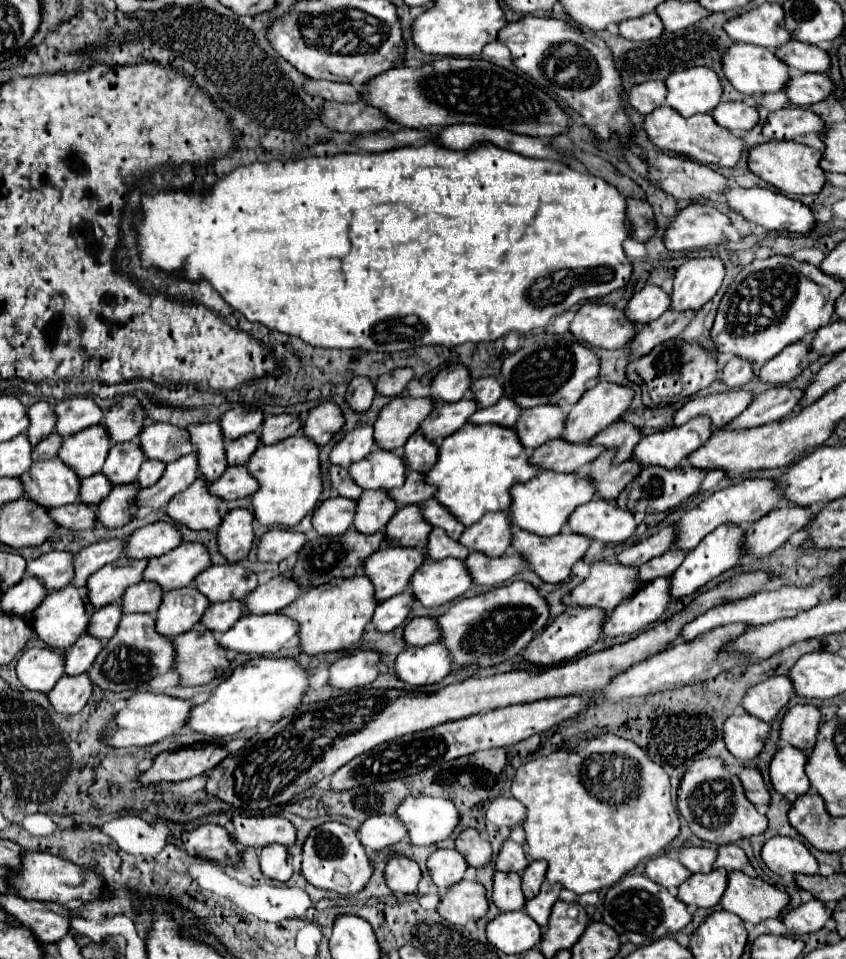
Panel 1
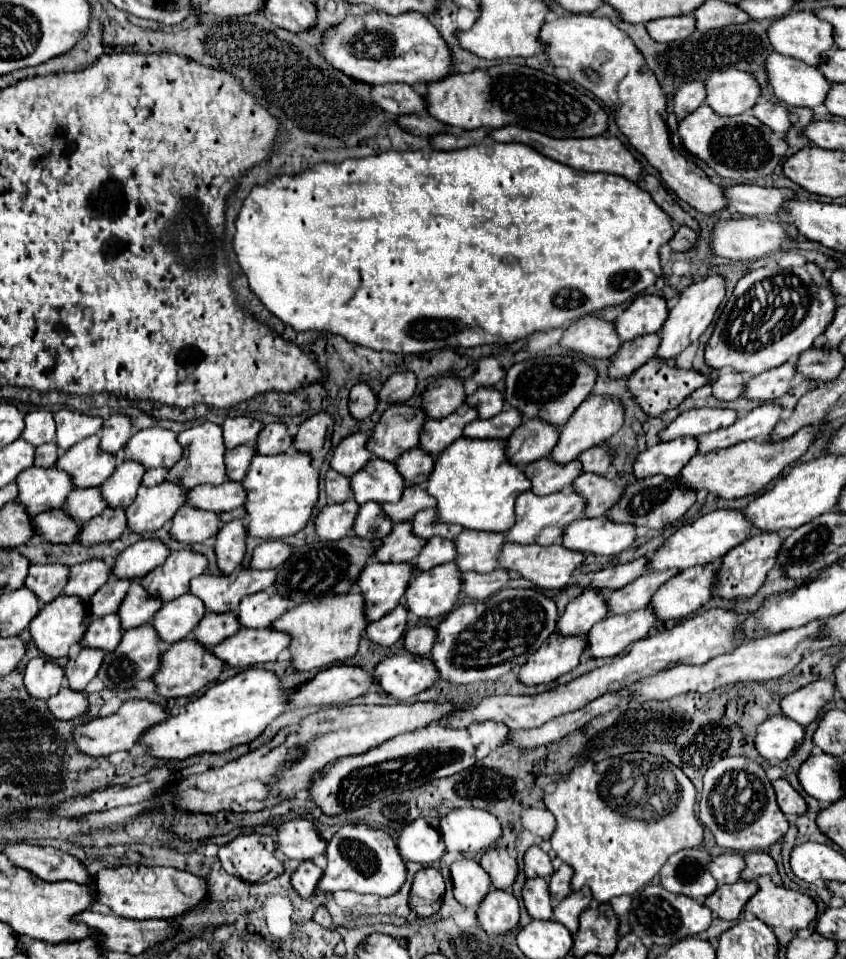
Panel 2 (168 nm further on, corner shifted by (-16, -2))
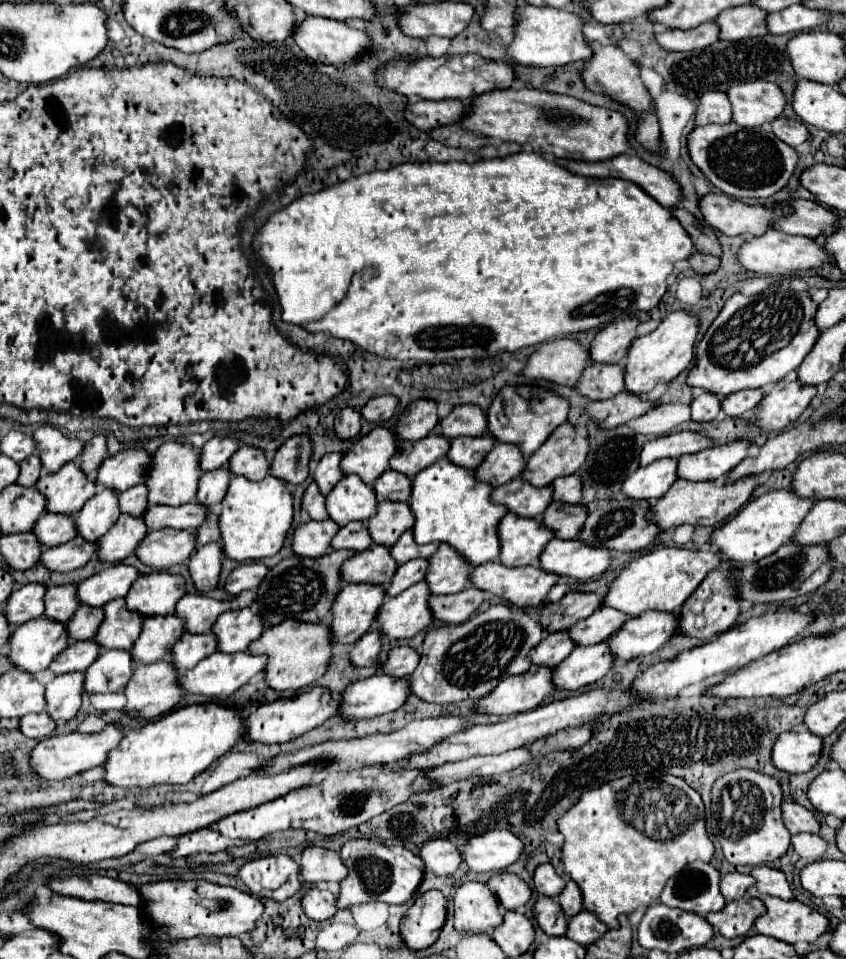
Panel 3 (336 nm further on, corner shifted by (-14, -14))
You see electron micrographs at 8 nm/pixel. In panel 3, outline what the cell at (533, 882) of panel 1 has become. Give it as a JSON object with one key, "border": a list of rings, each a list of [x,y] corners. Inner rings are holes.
{"border":[[[568,880],[564,892],[558,896],[558,902],[560,902],[566,916],[574,916],[574,914],[578,914],[578,910],[584,910],[582,892],[580,892],[578,884],[572,882],[572,880]]]}

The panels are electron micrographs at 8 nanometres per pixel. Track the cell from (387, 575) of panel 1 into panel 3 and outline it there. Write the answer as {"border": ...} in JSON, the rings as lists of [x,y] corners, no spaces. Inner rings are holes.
{"border":[[[350,584],[344,586],[332,604],[330,634],[334,644],[352,644],[372,626],[374,614],[384,600],[382,586]]]}

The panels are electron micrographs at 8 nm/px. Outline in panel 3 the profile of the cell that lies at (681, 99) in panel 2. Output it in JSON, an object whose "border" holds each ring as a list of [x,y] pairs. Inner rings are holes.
{"border":[[[706,92],[696,108],[696,126],[704,124],[730,124],[732,104],[726,92]]]}

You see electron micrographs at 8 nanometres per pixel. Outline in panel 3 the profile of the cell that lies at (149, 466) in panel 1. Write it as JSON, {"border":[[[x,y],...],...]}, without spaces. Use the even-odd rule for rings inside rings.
{"border":[[[138,484],[126,492],[120,494],[118,498],[120,512],[130,514],[130,516],[142,516],[142,510],[146,510],[146,486]]]}

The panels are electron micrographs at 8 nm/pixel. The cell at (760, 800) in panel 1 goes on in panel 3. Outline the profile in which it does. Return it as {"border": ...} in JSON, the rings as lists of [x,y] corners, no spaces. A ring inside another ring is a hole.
{"border":[[[782,802],[782,818],[790,834],[800,834],[800,832],[818,834],[820,830],[820,822],[814,816],[814,812],[798,806],[796,802]]]}

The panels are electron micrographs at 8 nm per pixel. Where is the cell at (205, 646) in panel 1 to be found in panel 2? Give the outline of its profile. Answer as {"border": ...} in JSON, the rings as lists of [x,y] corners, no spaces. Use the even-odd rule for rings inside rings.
{"border":[[[186,638],[176,644],[172,644],[168,650],[164,650],[162,666],[154,676],[154,682],[158,684],[158,694],[164,698],[180,698],[180,696],[194,696],[200,690],[204,690],[208,684],[214,684],[222,670],[226,668],[220,658],[212,654],[206,646],[202,646],[196,638]]]}

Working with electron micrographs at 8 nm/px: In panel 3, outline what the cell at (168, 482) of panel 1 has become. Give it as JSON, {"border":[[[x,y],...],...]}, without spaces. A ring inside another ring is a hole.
{"border":[[[122,514],[114,526],[96,542],[96,558],[102,562],[124,560],[130,552],[134,552],[134,546],[138,546],[138,540],[142,540],[144,532],[148,530],[142,526],[142,518],[126,518]]]}

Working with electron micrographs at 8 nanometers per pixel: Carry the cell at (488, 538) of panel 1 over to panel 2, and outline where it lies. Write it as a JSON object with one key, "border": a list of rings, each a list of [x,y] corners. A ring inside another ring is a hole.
{"border":[[[464,530],[456,538],[458,558],[456,564],[462,572],[476,570],[476,572],[492,572],[500,568],[498,556],[504,546],[502,532],[478,532],[478,530]]]}

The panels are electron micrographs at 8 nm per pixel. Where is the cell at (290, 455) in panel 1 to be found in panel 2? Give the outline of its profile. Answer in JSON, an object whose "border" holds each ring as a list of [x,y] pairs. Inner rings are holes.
{"border":[[[290,450],[284,454],[256,454],[242,480],[248,492],[248,534],[264,540],[280,540],[300,532],[312,518],[320,494],[320,470],[312,464],[310,454]]]}

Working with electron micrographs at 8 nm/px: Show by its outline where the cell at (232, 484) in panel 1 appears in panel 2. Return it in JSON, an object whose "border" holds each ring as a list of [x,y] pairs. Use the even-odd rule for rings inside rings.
{"border":[[[226,480],[220,486],[214,484],[200,484],[194,486],[188,492],[188,504],[202,508],[202,510],[212,510],[212,512],[228,512],[238,506],[246,504],[246,492],[240,482]]]}

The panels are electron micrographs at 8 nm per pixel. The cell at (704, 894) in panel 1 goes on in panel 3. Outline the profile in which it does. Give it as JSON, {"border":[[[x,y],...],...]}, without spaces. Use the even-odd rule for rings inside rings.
{"border":[[[744,896],[740,900],[728,902],[722,912],[708,914],[706,920],[724,938],[738,938],[738,936],[746,936],[754,926],[756,918],[760,918],[764,912],[766,912],[766,906],[760,898]]]}

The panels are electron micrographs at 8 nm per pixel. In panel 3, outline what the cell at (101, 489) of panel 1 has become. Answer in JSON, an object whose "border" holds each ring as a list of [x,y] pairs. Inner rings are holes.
{"border":[[[50,512],[42,514],[36,520],[36,524],[32,526],[32,534],[46,548],[66,544],[68,540],[74,538],[74,530],[70,530],[70,516],[66,516],[66,514],[50,514]]]}

